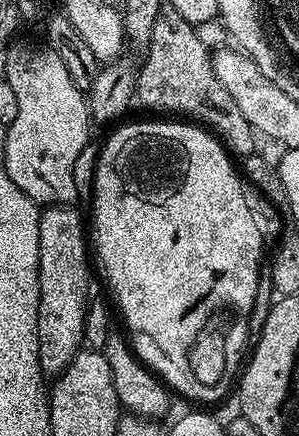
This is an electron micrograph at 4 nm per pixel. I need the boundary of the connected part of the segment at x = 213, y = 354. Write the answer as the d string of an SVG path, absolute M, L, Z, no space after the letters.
M180 119L152 120L156 121L121 124L116 127L121 129L114 130L109 135L108 142L100 149L100 158L96 161L96 178L92 181L90 229L91 232L92 229L96 232L94 257L95 260L96 257L100 260L100 265L104 268L104 277L116 296L116 305L120 308L125 323L156 348L156 361L161 365L161 369L158 369L159 376L173 390L176 388L182 396L189 397L192 401L220 401L227 395L231 385L233 388L250 349L248 320L252 317L252 308L256 305L256 292L260 289L260 256L263 255L264 249L266 253L266 243L262 235L258 235L258 227L246 207L246 199L242 199L242 187L245 182L236 174L236 169L232 166L233 158L227 148L207 128L199 124L183 125L180 122L183 120Z

